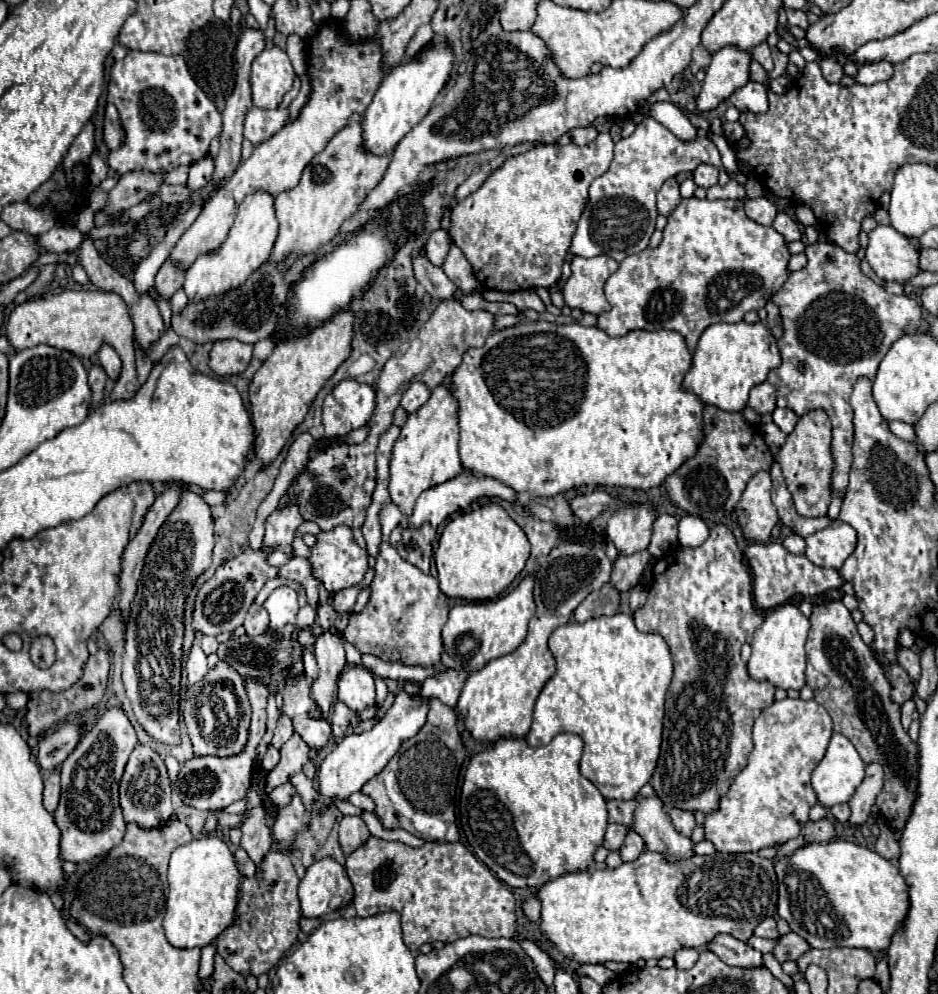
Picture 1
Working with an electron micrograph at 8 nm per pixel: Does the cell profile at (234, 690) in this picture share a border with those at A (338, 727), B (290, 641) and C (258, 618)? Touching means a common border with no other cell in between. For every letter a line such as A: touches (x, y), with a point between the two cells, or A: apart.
A: apart
B: touches (233, 668)
C: apart

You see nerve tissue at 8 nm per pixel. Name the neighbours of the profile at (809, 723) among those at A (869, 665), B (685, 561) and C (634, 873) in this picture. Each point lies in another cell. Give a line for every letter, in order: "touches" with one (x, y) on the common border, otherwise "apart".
A: touches (827, 712)
B: touches (747, 760)
C: touches (736, 853)

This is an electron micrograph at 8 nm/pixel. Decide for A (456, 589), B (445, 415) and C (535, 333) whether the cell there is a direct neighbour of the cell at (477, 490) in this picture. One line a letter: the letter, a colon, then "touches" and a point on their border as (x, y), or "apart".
A: touches (456, 513)
B: touches (431, 487)
C: touches (498, 481)

